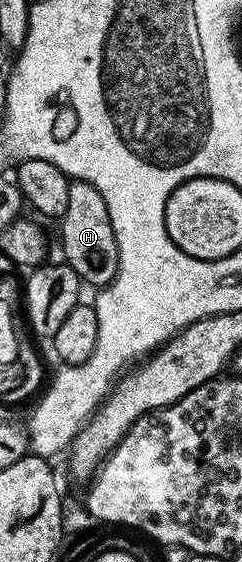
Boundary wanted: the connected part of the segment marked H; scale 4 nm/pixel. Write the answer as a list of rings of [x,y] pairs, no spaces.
[[[73,180],[67,190],[67,210],[59,217],[59,224],[61,248],[65,251],[64,263],[69,264],[86,285],[104,286],[111,283],[117,273],[117,243],[103,194],[87,182]]]

